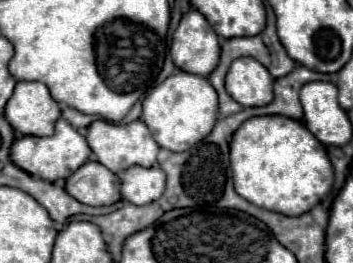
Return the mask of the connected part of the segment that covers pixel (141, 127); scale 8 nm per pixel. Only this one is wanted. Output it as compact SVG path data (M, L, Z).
M137 119L137 121L131 121L131 123L125 123L125 125L117 125L117 123L109 123L109 121L93 121L89 125L89 133L87 133L87 143L91 147L91 151L95 153L97 161L101 165L105 165L109 171L113 173L119 173L123 169L129 169L133 165L141 165L141 167L153 167L157 163L157 151L159 151L159 145L155 143L151 131L147 129L147 125Z

